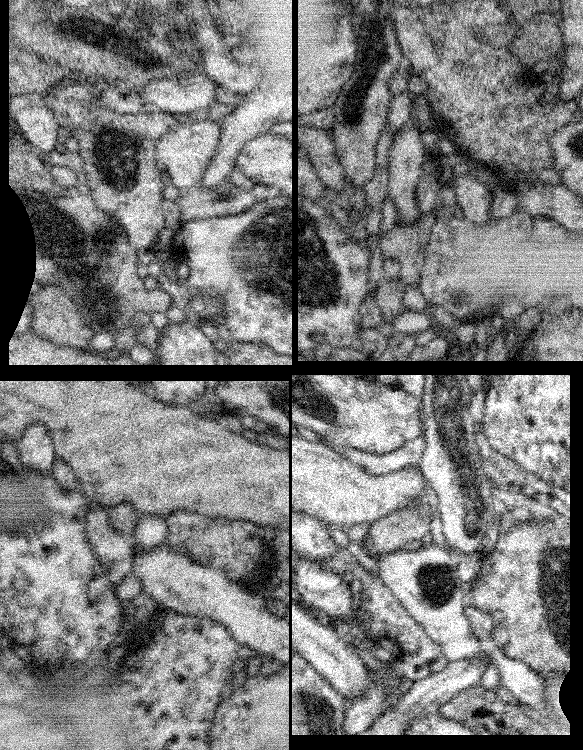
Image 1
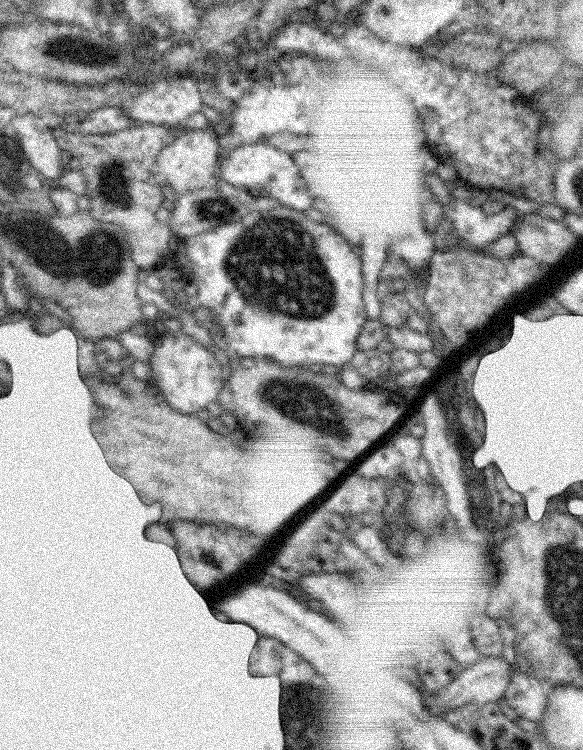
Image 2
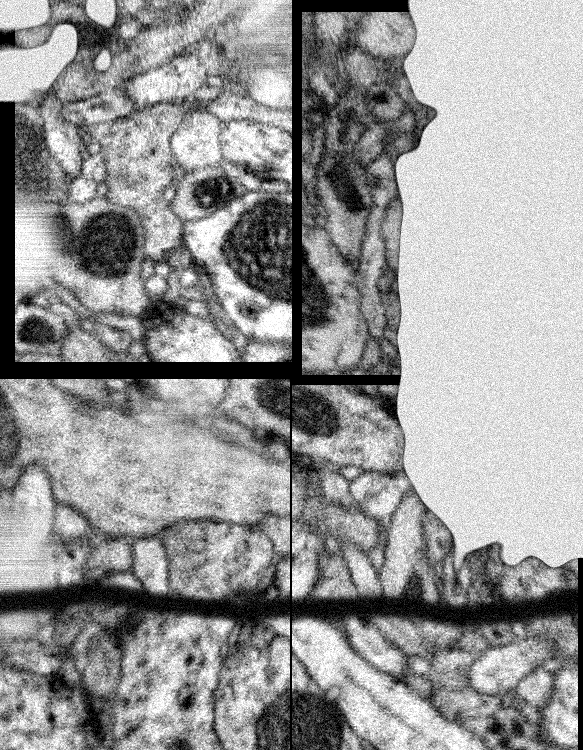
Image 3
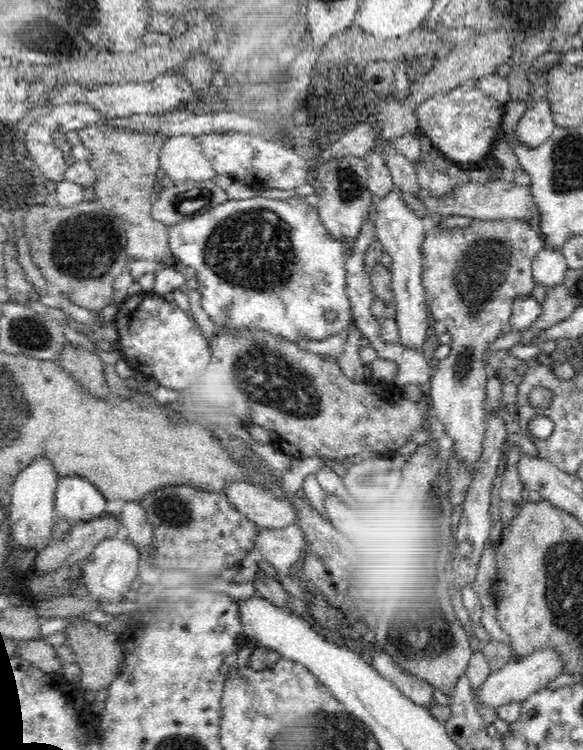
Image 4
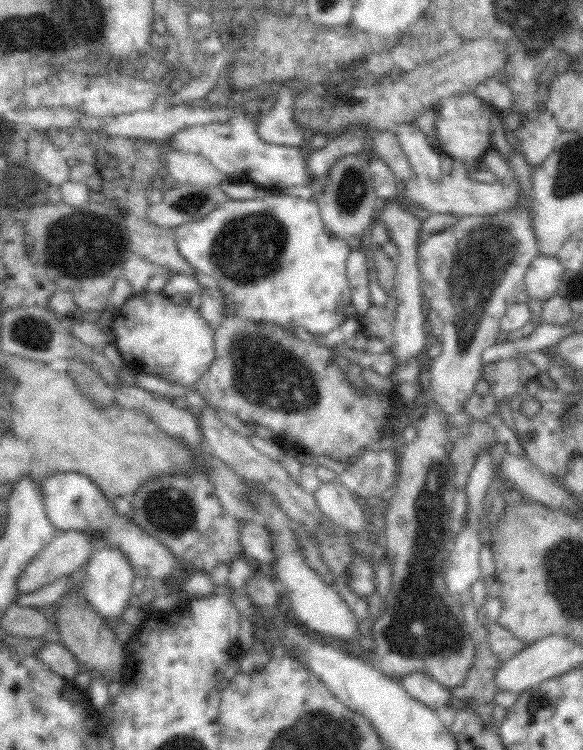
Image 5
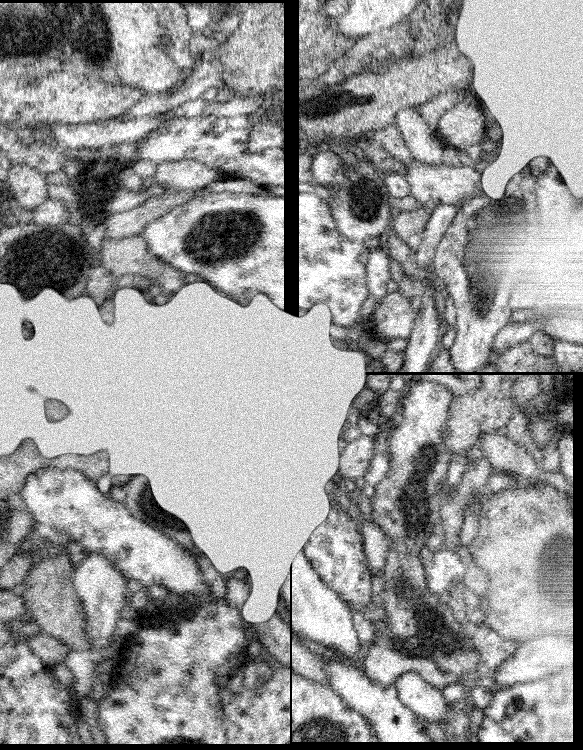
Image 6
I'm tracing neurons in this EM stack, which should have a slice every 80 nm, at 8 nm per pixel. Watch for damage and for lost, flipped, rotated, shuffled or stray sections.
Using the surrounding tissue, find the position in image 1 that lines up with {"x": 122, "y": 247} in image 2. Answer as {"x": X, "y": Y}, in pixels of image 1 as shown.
{"x": 124, "y": 229}

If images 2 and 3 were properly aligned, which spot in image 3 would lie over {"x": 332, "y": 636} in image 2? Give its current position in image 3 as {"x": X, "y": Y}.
{"x": 334, "y": 642}

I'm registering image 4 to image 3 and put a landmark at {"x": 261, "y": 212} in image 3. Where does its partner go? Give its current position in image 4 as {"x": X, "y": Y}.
{"x": 248, "y": 218}

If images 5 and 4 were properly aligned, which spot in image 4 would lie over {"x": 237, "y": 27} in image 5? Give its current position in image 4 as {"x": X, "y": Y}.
{"x": 243, "y": 32}

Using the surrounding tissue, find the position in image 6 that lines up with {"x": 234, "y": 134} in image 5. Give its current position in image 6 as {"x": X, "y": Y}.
{"x": 227, "y": 134}

